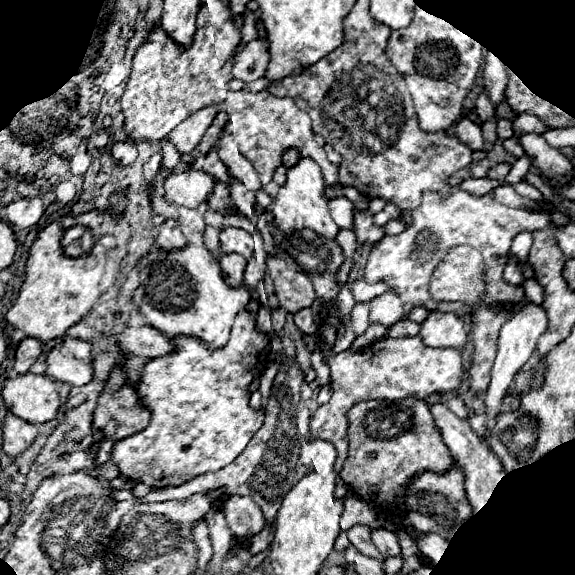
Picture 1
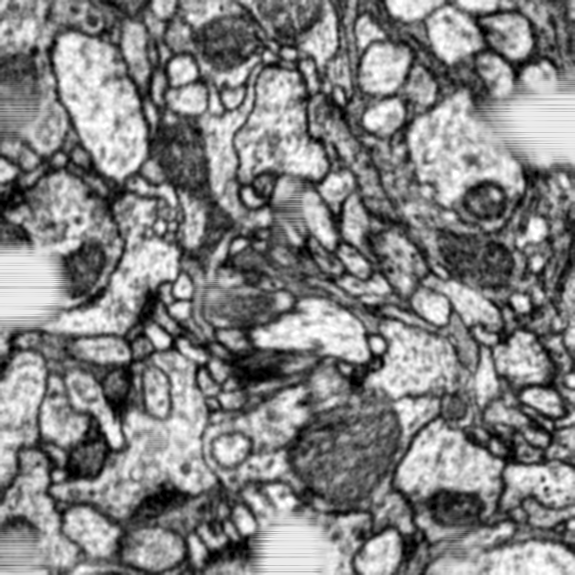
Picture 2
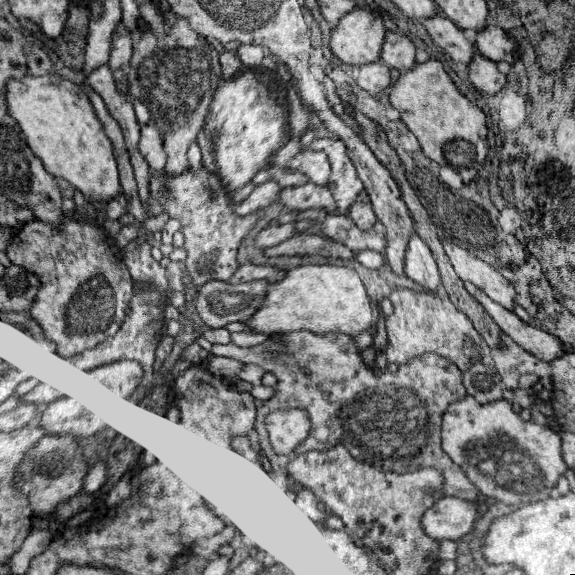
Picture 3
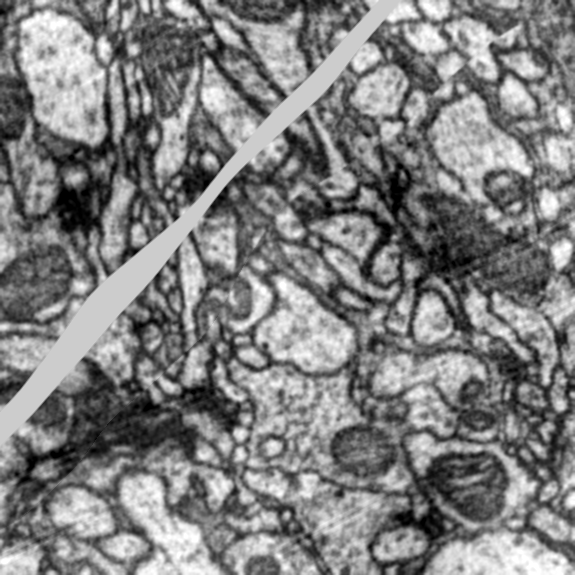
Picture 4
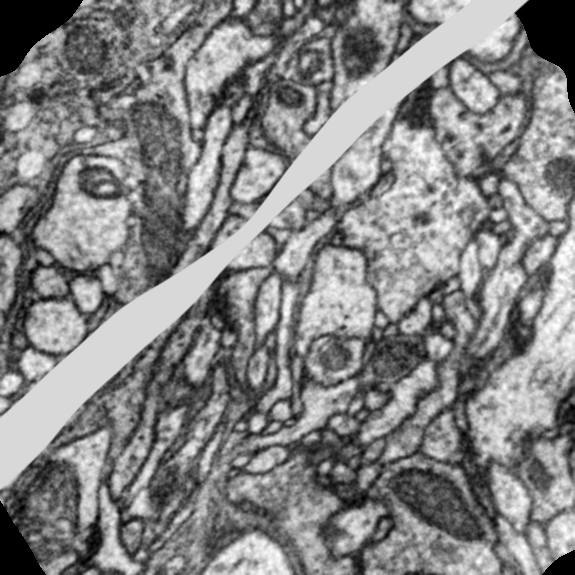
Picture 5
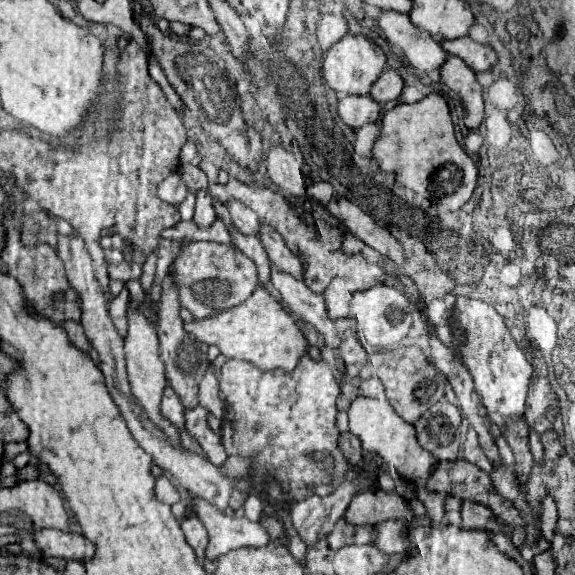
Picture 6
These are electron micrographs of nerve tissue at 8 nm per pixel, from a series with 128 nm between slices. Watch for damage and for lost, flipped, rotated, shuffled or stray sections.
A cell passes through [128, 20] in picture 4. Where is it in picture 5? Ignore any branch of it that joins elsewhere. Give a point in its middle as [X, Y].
[176, 565]

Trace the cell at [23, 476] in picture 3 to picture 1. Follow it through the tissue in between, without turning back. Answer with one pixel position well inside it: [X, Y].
[564, 306]

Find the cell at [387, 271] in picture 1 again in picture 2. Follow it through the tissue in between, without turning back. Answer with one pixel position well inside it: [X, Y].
[155, 457]

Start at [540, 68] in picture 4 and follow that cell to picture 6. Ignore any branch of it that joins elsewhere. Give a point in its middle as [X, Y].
[480, 58]

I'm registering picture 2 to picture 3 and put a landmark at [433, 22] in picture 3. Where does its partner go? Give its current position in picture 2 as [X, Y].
[458, 51]

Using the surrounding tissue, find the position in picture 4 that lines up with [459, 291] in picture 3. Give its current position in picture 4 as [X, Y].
[484, 330]

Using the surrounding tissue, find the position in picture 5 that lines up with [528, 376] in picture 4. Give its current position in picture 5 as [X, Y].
[234, 58]

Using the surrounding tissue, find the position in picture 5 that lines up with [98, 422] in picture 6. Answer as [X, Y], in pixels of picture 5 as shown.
[511, 397]

